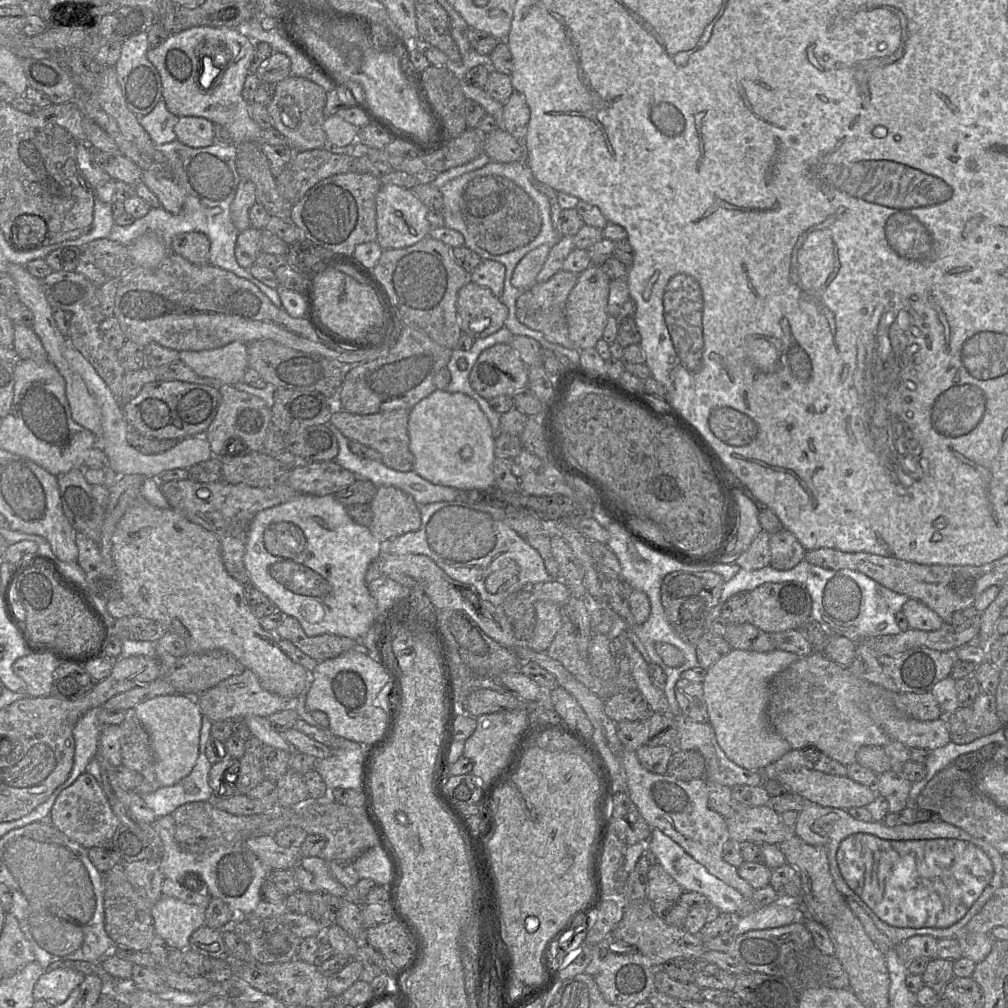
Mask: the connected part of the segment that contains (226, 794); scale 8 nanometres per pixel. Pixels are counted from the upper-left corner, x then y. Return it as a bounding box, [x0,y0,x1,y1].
[209,757,239,799]

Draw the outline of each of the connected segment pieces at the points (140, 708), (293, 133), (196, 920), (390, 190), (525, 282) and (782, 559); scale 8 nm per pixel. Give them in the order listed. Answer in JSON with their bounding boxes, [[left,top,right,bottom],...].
[[135,694,202,786],[266,75,328,152],[151,896,205,949],[376,184,432,249],[511,244,552,290],[770,529,806,571]]

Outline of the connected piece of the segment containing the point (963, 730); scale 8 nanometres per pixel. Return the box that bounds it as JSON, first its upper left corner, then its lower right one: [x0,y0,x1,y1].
[943,692,1003,744]

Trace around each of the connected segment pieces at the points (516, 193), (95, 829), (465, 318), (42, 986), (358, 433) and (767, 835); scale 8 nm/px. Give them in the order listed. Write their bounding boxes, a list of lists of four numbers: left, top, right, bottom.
[[460,176,542,255],[48,771,120,849],[457,281,508,338],[34,968,85,1004],[330,408,414,472],[726,805,795,845]]

